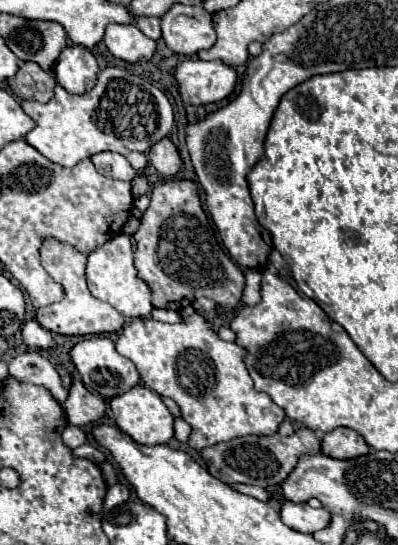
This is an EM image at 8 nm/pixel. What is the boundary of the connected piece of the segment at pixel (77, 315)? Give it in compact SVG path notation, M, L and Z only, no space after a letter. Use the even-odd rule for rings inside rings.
M46 238L40 246L40 260L42 266L46 268L46 272L64 286L66 296L64 300L44 306L36 312L36 320L40 322L42 328L46 328L48 332L60 334L60 336L88 336L88 334L112 334L122 330L124 326L124 316L112 308L110 304L90 296L90 290L86 286L86 254L78 252L76 248L70 248L70 244L62 244L60 240L54 238Z

